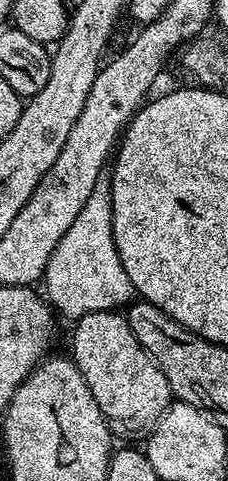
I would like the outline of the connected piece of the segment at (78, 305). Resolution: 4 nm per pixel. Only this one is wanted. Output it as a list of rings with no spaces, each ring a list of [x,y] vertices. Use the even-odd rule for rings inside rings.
[[[104,171],[97,183],[93,183],[93,191],[89,199],[85,199],[85,207],[81,207],[77,219],[73,219],[69,231],[61,235],[61,243],[57,243],[49,263],[43,269],[41,285],[47,288],[46,300],[60,318],[78,319],[97,311],[119,311],[130,305],[136,296],[113,239],[110,172]]]

